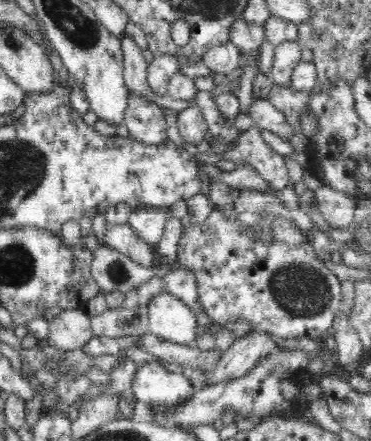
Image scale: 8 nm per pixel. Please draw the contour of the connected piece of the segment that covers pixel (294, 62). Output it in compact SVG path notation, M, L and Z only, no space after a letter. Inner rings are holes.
M285 40L274 50L273 66L269 78L275 85L292 88L291 75L294 68L301 62L302 48L295 40Z

